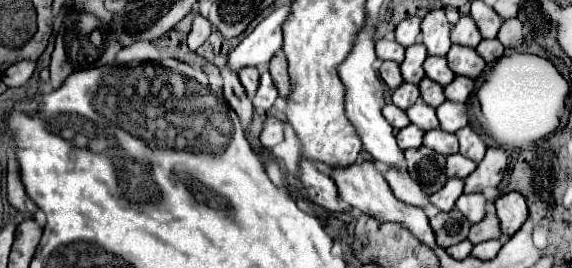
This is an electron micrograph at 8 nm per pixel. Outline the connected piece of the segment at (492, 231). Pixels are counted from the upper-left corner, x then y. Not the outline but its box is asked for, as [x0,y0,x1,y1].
[468,212,502,244]

